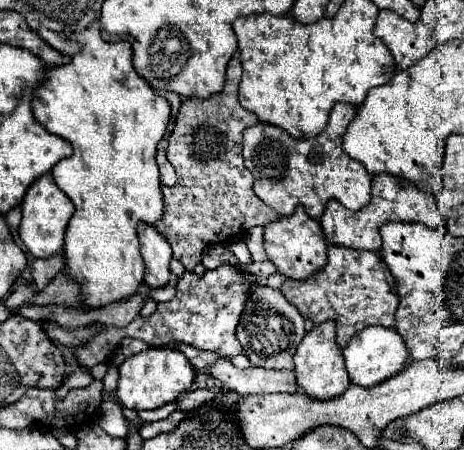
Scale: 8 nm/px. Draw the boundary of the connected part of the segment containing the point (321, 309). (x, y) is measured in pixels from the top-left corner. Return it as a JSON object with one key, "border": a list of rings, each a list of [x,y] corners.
{"border":[[[329,245],[329,259],[325,269],[309,277],[307,281],[287,279],[281,285],[281,293],[291,305],[299,309],[305,319],[313,321],[313,327],[319,327],[325,321],[335,321],[337,325],[337,345],[347,347],[349,339],[371,325],[393,327],[395,311],[399,305],[395,281],[385,265],[385,261],[371,251],[357,251],[347,247]]]}

